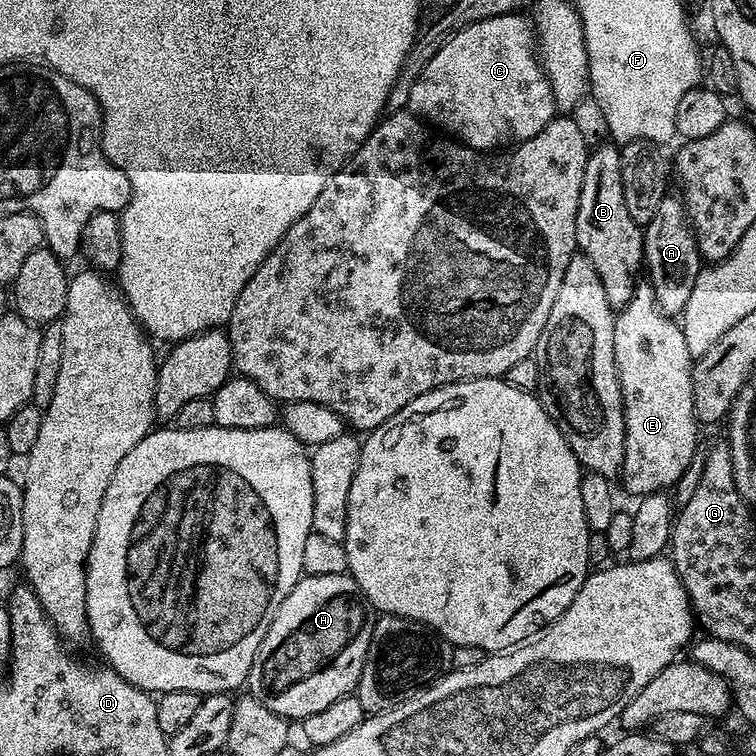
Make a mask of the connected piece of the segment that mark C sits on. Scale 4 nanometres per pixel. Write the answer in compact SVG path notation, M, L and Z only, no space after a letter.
M510 12L456 30L434 58L426 62L422 74L418 74L414 90L410 90L407 111L425 122L431 121L437 129L469 148L504 150L534 138L553 120L558 109L548 75L538 59L538 36L533 21L524 14Z

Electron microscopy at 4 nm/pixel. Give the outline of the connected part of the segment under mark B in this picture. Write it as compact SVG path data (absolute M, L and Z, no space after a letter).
M600 142L589 151L576 219L577 245L594 270L598 270L598 278L602 278L606 290L606 302L613 310L625 308L630 302L638 283L636 275L641 275L644 262L644 233L626 210L621 163L620 148L615 143Z

